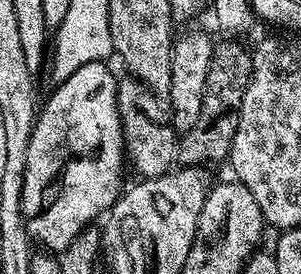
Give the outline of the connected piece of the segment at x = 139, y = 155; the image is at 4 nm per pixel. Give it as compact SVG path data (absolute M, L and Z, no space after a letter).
M126 75L118 82L118 114L122 117L122 134L126 140L129 164L134 164L139 178L159 177L175 168L178 159L179 134L168 120L167 110L157 96L141 81Z

